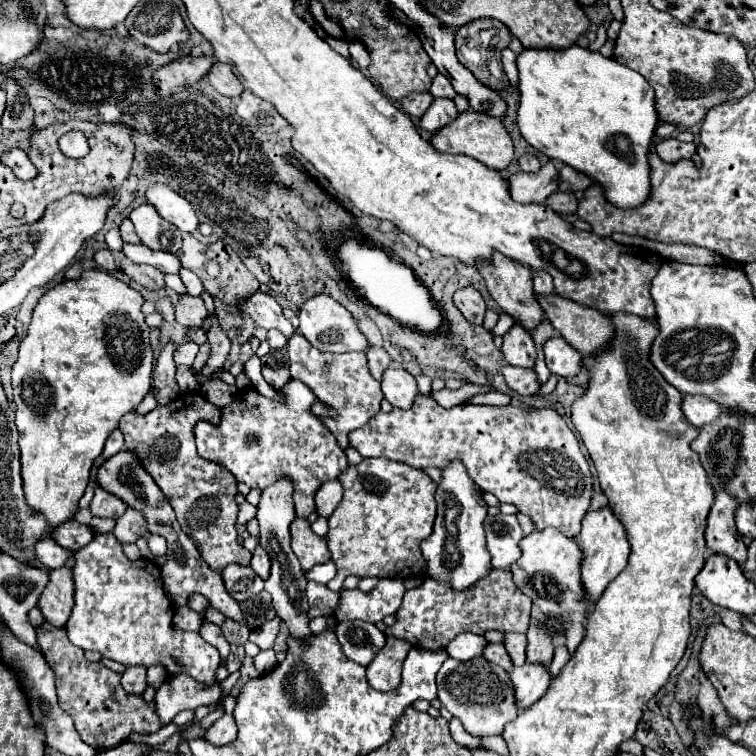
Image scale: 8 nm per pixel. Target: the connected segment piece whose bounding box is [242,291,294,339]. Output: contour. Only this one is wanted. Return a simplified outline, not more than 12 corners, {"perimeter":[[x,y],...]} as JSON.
{"perimeter":[[254,293],[242,311],[264,329],[294,333],[282,307],[268,293]]}

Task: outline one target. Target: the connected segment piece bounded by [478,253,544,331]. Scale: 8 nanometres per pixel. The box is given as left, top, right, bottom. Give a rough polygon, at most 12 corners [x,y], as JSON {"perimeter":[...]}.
{"perimeter":[[510,257],[478,265],[504,313],[532,331],[544,319],[532,273]]}

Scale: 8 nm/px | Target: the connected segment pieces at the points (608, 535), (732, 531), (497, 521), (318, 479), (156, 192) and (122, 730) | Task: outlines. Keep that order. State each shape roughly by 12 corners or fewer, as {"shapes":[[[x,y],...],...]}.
{"shapes":[[[610,507],[586,513],[578,541],[594,603],[626,567],[630,543]],[[716,489],[706,545],[744,565],[746,545],[734,525],[738,503]],[[488,515],[492,565],[508,569],[524,537],[516,515]],[[290,379],[282,401],[242,389],[218,425],[200,457],[252,489],[294,483],[296,517],[350,467]],[[152,185],[148,203],[182,233],[200,225],[192,205],[168,189]],[[64,629],[38,643],[60,707],[96,749],[162,727],[154,703],[128,697],[120,675],[86,661]]]}

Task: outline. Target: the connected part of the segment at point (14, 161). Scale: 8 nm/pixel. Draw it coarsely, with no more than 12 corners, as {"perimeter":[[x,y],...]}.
{"perimeter":[[20,149],[2,157],[22,181],[36,177],[36,167]]}

